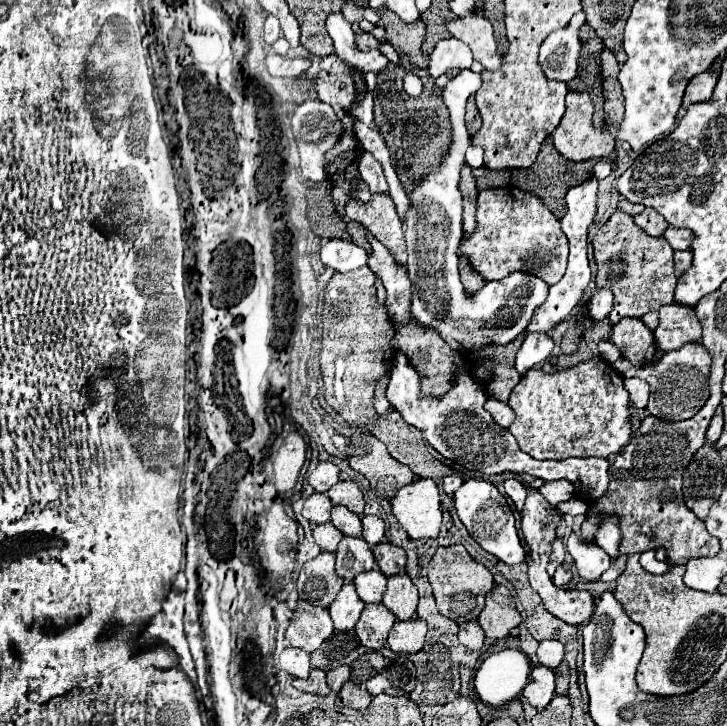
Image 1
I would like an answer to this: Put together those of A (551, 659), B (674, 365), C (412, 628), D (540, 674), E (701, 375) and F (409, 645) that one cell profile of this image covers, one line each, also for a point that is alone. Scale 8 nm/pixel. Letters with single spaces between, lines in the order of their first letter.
A
B E
C F
D

